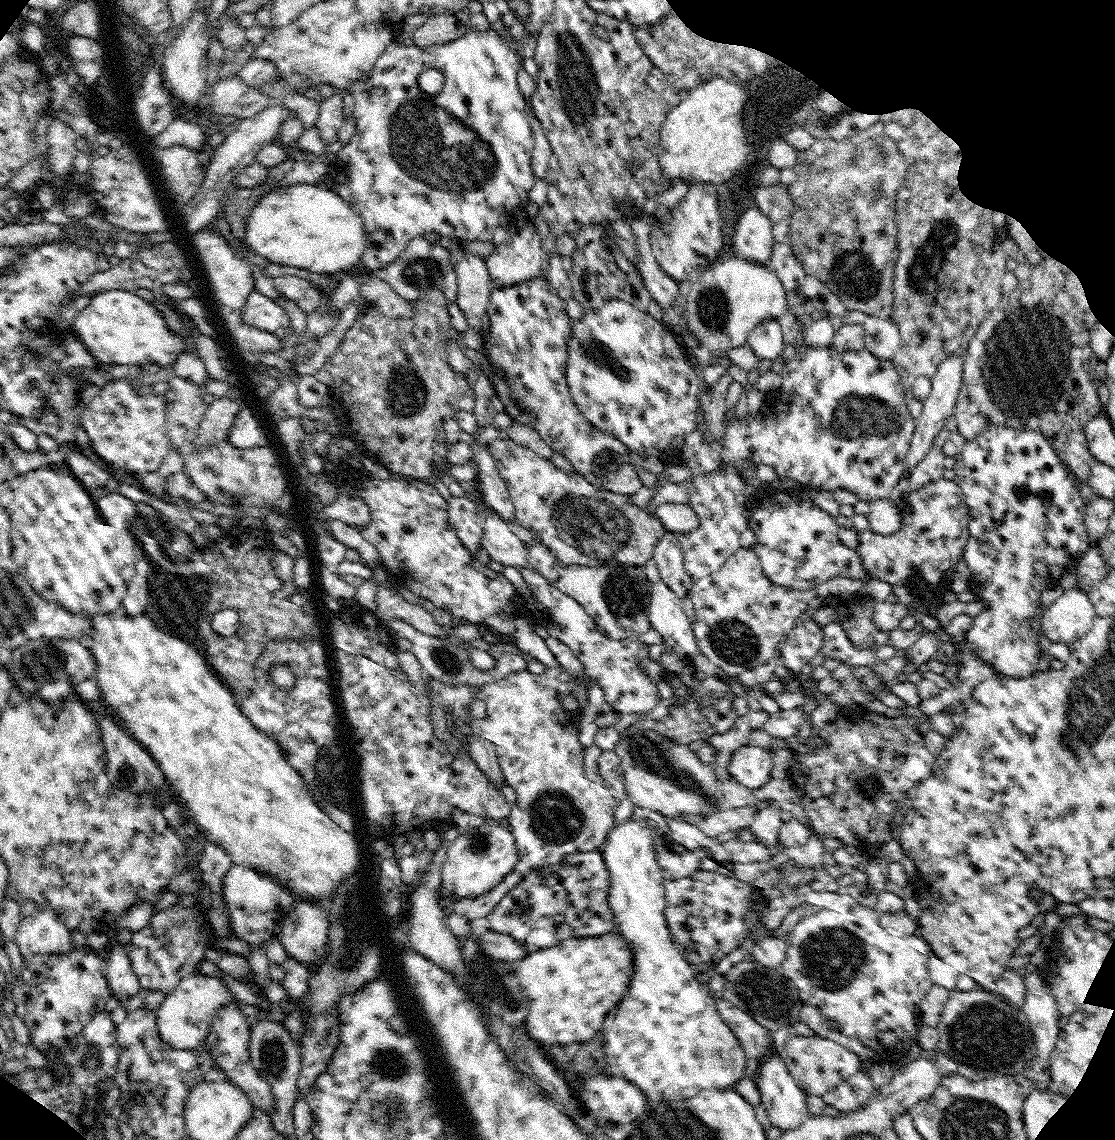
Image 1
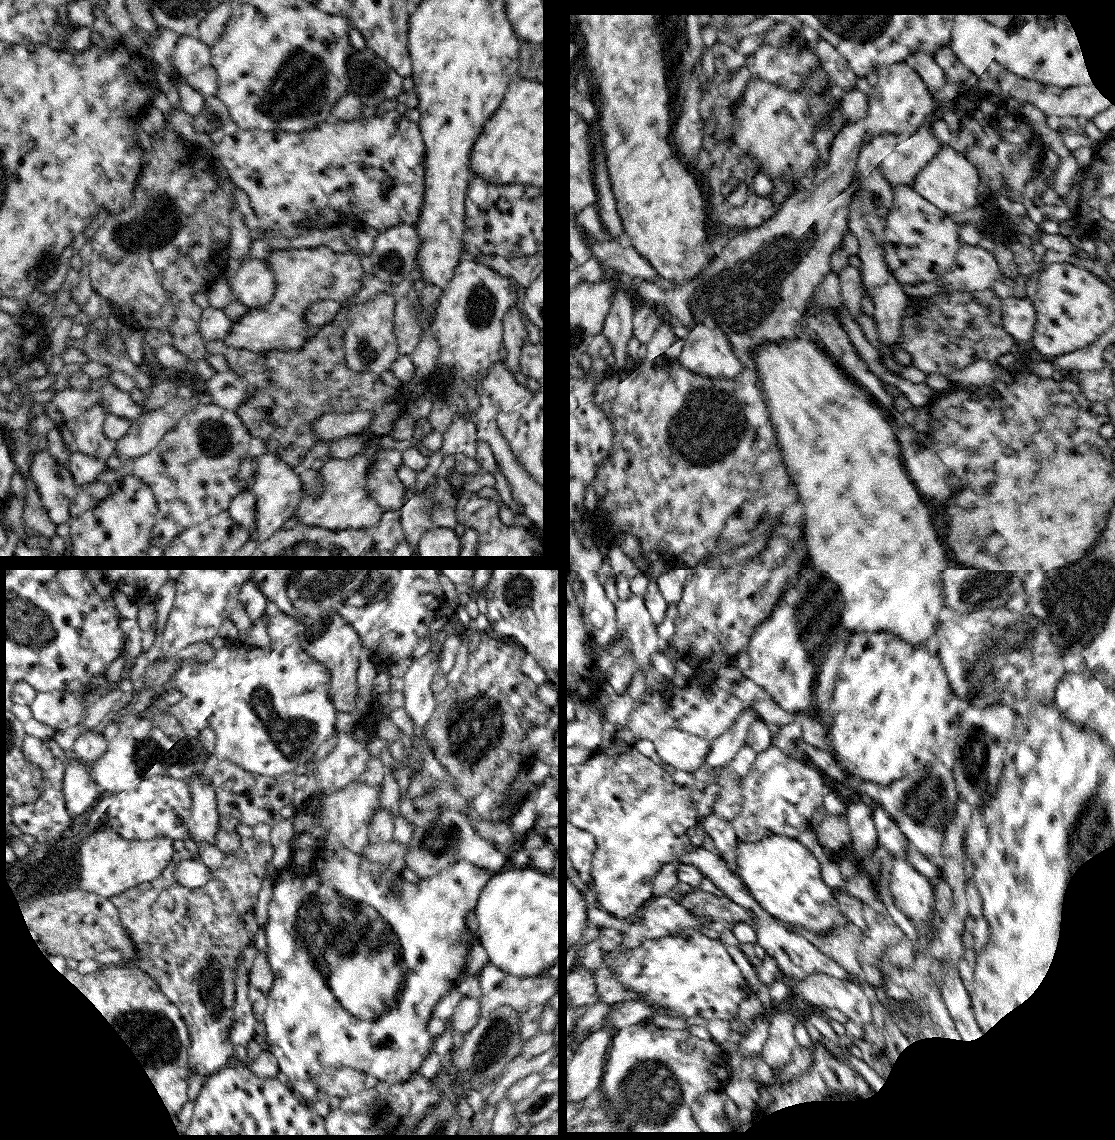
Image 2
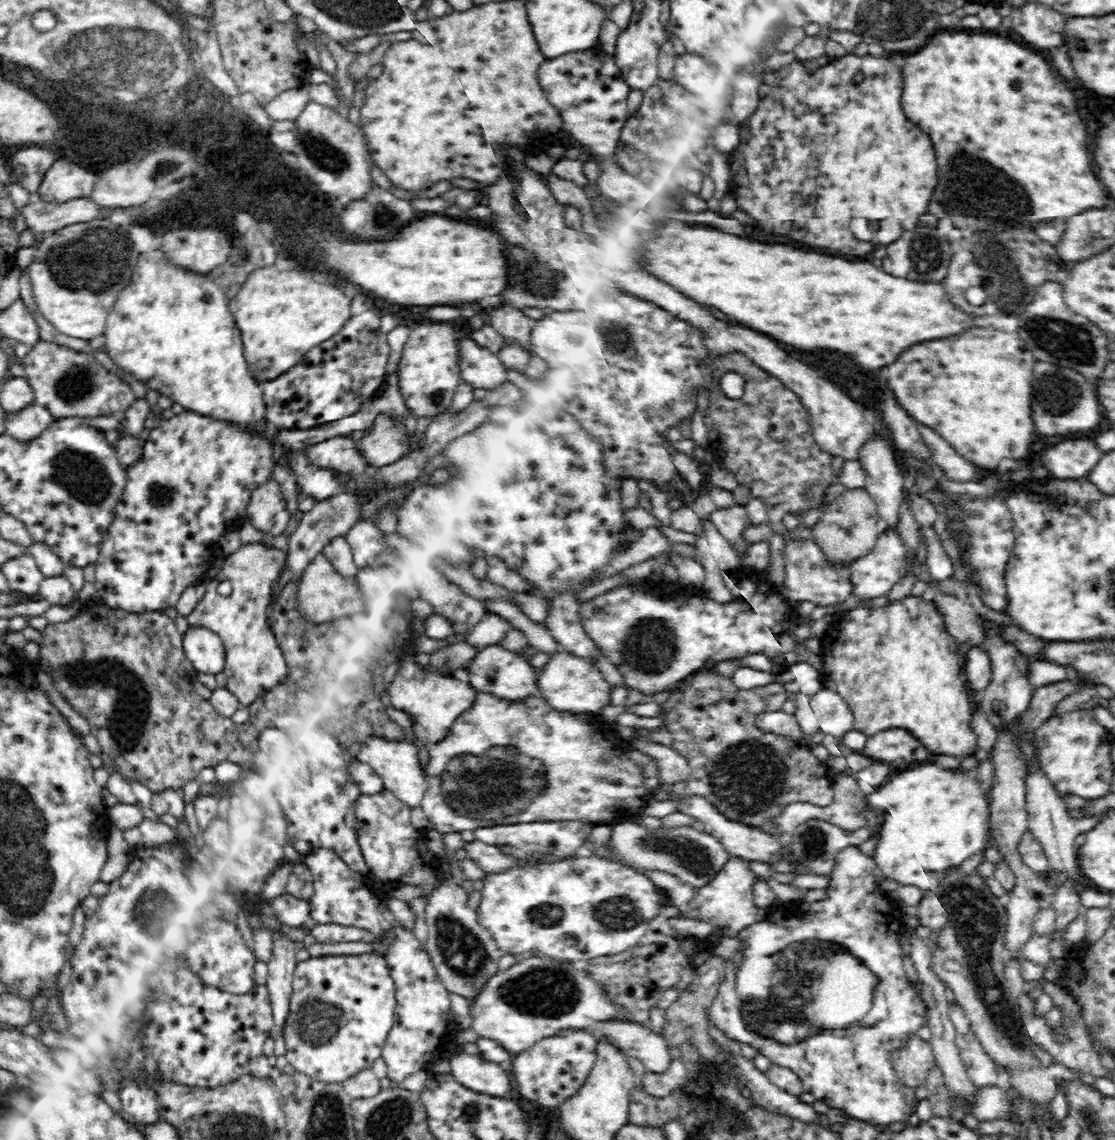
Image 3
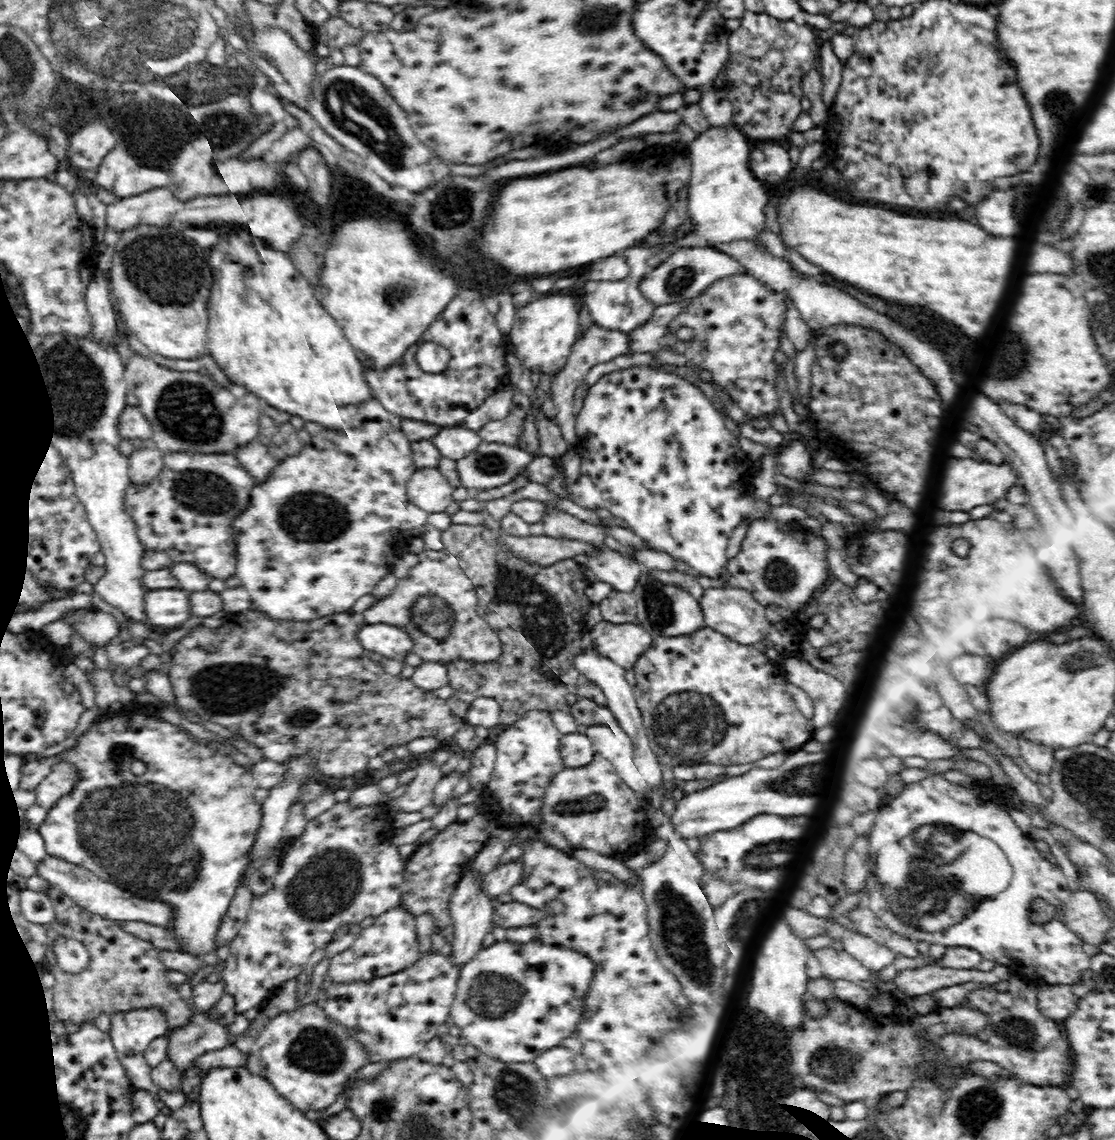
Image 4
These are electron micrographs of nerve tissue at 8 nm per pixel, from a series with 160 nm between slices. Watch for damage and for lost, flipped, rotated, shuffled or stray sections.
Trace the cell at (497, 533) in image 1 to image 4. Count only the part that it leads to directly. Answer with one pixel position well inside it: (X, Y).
(737, 614)

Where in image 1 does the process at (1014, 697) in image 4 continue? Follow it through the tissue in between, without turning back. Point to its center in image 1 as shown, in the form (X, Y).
(298, 226)

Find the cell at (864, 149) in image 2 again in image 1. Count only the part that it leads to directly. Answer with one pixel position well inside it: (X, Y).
(253, 1136)

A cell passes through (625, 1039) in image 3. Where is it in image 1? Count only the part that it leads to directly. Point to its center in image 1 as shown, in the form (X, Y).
(659, 285)

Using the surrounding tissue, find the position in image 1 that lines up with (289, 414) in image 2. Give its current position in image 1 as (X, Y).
(676, 682)

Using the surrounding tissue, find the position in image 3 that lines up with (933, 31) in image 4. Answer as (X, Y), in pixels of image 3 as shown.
(858, 73)

